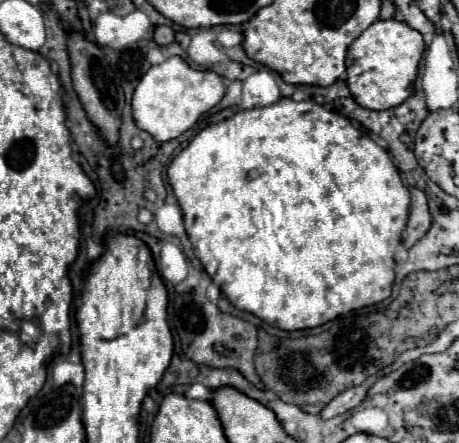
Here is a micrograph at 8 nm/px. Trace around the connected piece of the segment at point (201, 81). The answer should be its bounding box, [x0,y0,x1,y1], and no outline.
[133,57,225,141]

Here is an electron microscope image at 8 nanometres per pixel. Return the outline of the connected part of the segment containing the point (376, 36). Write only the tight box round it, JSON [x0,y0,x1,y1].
[347,19,425,109]

